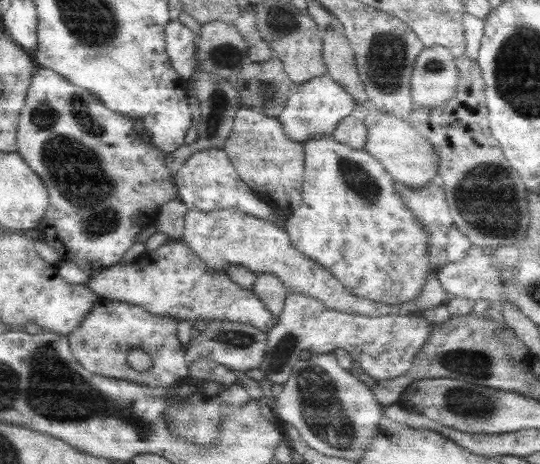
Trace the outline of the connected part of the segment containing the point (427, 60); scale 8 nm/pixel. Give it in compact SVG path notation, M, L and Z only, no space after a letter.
M444 46L423 47L411 76L411 97L415 107L438 107L456 94L459 70L455 56Z

